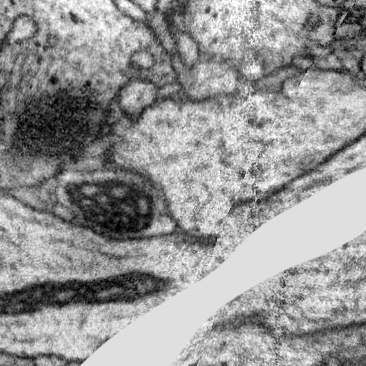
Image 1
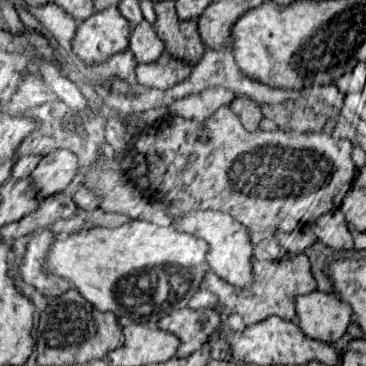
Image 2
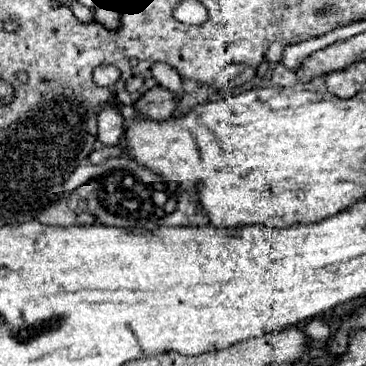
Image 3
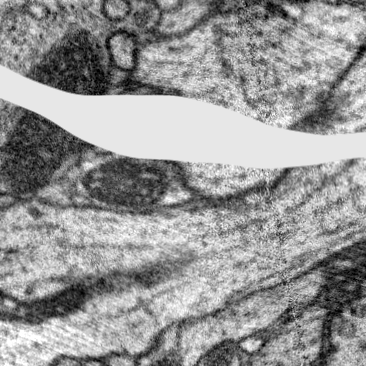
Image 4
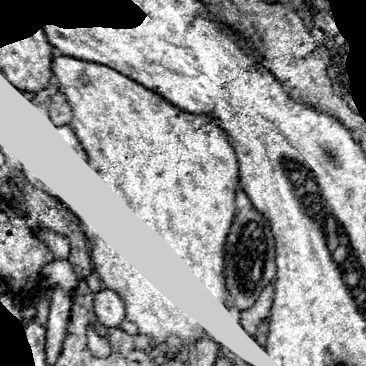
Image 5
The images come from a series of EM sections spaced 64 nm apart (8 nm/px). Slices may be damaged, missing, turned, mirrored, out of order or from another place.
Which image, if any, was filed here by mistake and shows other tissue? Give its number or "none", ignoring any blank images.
2

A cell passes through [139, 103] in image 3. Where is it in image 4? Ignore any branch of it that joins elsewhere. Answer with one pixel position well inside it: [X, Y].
[176, 22]

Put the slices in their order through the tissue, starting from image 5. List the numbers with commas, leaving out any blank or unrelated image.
5, 1, 4, 3

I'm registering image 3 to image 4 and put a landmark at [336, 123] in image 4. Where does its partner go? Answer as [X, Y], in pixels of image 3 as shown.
[343, 212]

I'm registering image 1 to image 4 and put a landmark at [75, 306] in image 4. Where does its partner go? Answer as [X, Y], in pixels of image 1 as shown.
[26, 307]

